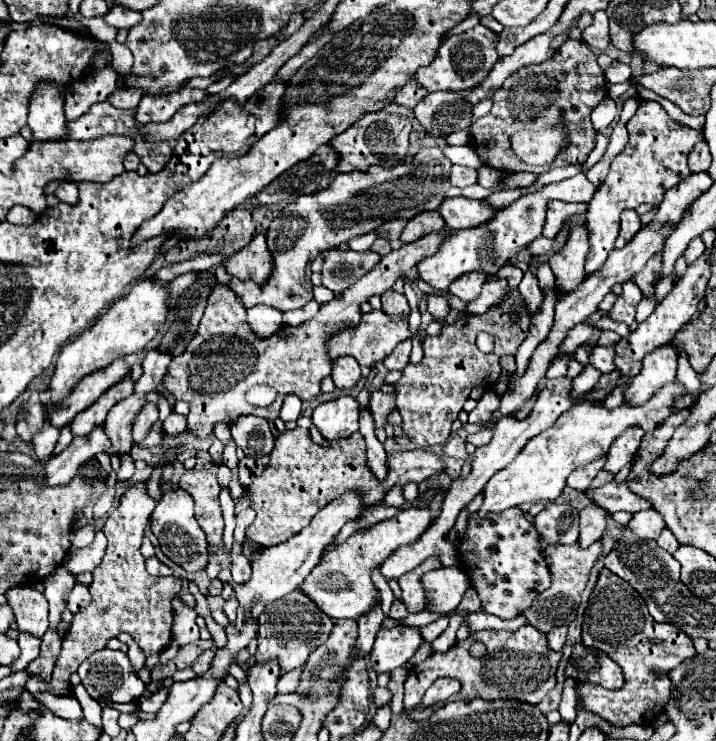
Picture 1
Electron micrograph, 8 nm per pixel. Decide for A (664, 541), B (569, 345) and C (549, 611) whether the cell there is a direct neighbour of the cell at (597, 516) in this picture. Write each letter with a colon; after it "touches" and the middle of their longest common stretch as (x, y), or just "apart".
A: apart
B: apart
C: touches (588, 545)

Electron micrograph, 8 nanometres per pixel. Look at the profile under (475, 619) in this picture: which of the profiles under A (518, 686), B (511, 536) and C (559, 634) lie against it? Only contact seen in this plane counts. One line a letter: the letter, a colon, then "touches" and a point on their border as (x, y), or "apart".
A: touches (499, 629)
B: touches (500, 618)
C: apart

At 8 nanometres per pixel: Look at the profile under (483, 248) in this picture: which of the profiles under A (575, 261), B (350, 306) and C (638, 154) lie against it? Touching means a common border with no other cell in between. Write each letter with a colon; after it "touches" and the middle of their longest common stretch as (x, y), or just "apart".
A: apart
B: touches (436, 251)
C: touches (593, 194)

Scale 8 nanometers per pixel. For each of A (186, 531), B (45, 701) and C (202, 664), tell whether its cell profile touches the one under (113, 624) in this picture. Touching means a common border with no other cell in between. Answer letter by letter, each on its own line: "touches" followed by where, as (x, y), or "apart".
A: touches (152, 511)
B: touches (52, 692)
C: apart

